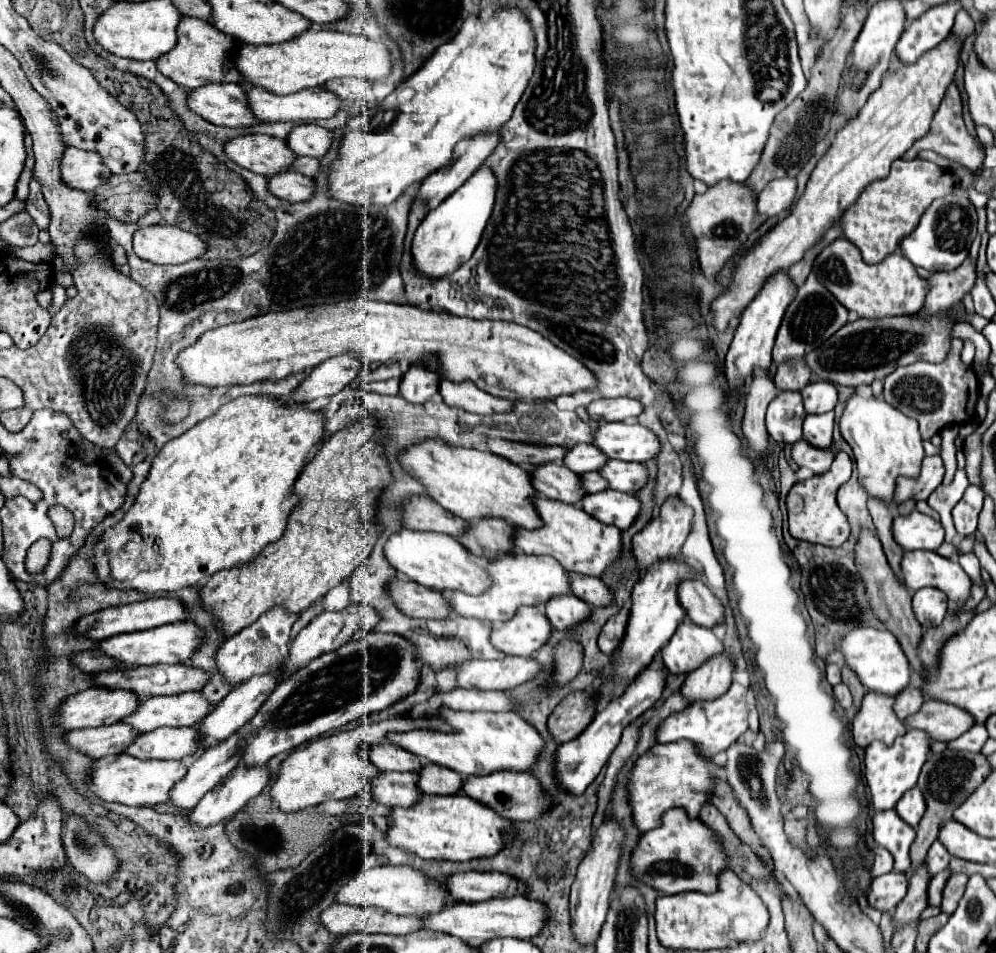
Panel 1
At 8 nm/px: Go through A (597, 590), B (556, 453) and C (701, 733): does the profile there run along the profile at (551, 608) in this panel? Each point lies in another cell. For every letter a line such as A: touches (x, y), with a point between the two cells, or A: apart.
A: touches (580, 598)
B: apart
C: apart

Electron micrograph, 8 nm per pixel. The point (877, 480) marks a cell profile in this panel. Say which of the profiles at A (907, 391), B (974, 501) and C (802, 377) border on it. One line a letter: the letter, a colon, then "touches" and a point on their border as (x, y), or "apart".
A: touches (904, 414)
B: apart
C: apart

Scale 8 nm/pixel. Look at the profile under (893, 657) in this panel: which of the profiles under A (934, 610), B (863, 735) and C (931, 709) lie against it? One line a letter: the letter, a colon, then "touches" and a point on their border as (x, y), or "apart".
A: apart
B: touches (881, 693)
C: apart

